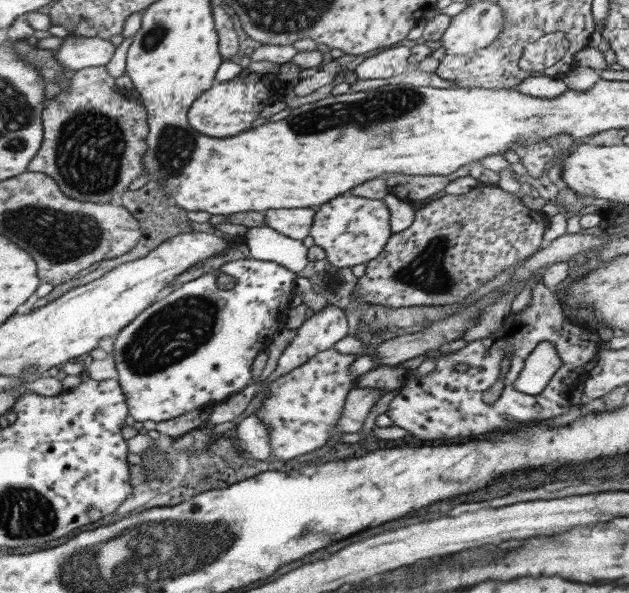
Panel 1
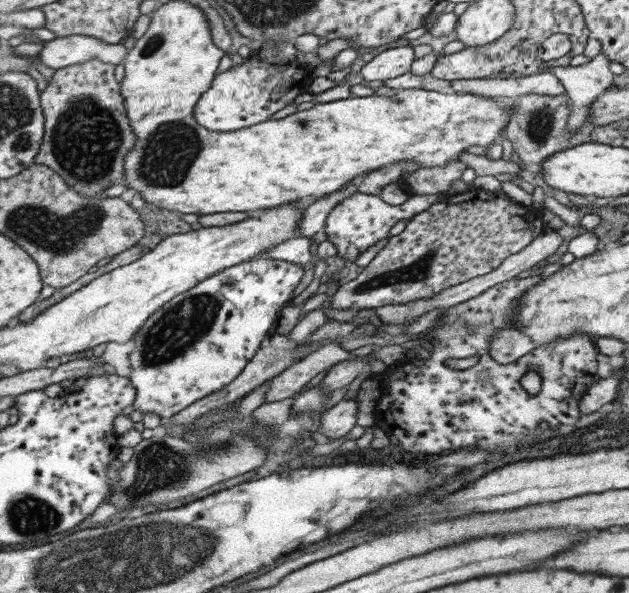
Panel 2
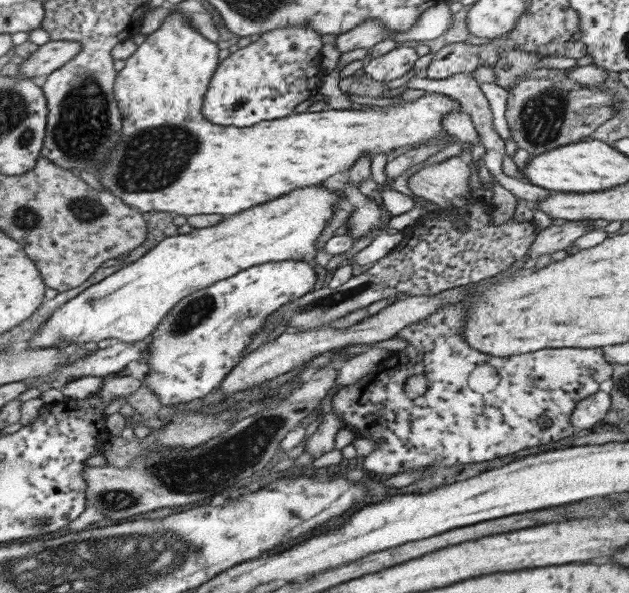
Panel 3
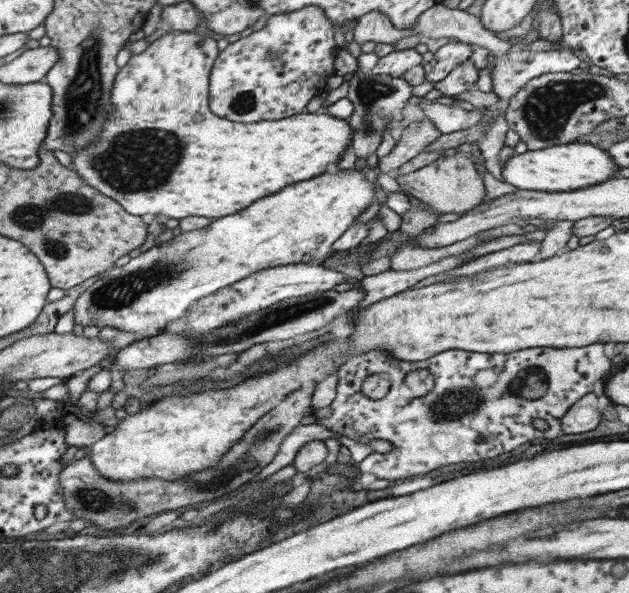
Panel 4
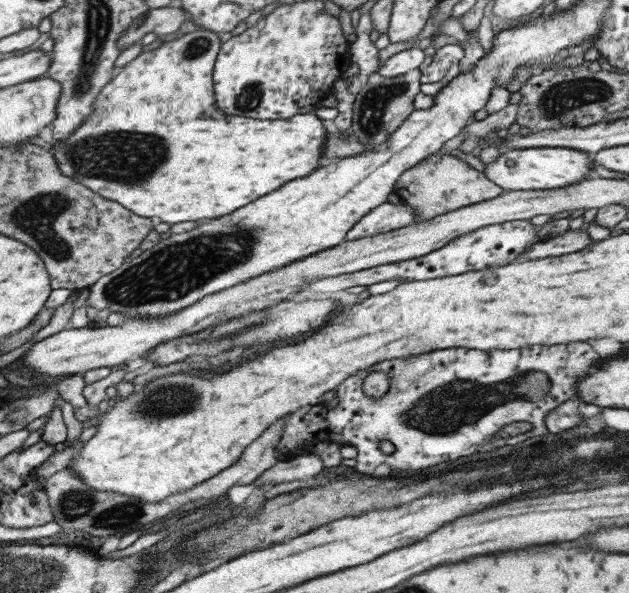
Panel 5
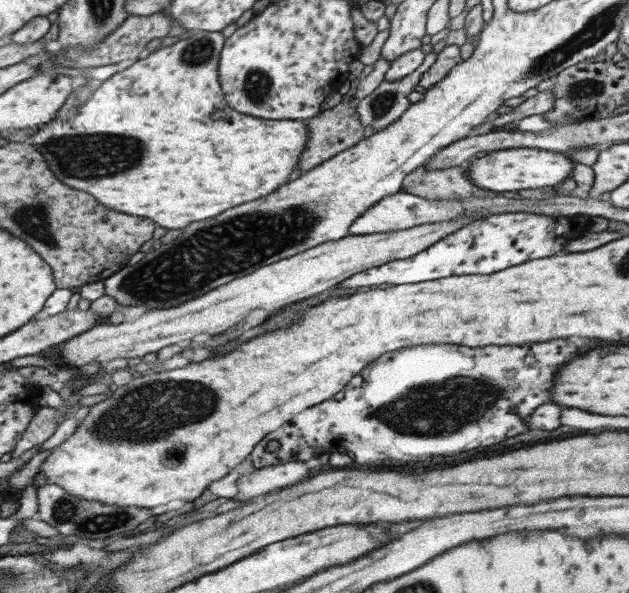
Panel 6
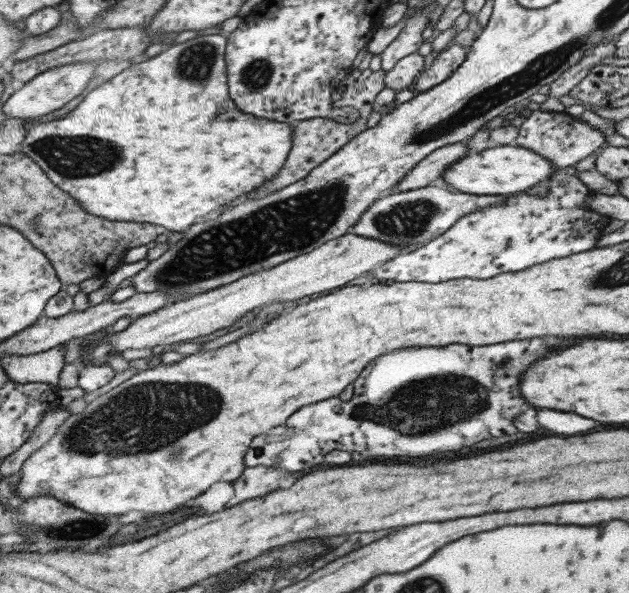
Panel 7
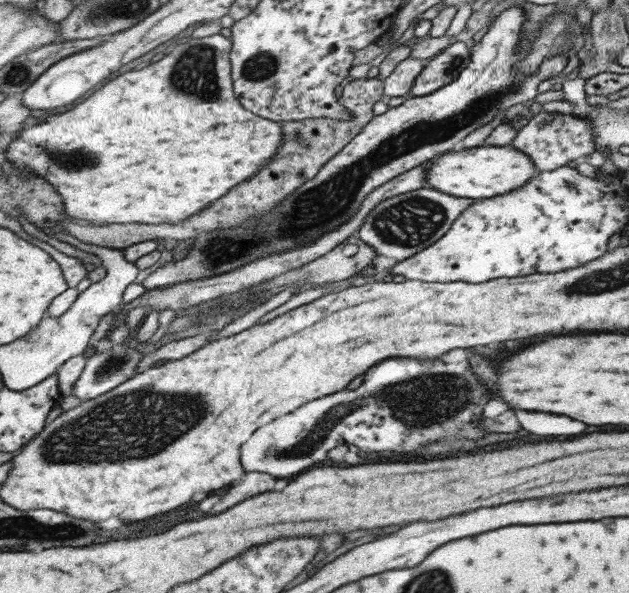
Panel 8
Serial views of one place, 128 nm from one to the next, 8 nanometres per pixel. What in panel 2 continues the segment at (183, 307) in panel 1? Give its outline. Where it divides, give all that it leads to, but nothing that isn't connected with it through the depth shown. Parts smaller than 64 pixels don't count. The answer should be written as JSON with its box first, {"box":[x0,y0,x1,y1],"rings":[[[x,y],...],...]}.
{"box":[129,258,303,418],"rings":[[[259,258],[249,260],[249,262],[241,262],[235,266],[229,266],[225,270],[219,271],[217,274],[210,275],[209,278],[197,282],[193,288],[181,292],[177,296],[173,296],[169,302],[165,302],[161,308],[157,308],[153,314],[149,314],[149,318],[145,318],[143,325],[139,326],[139,330],[133,334],[133,345],[131,352],[129,352],[129,366],[132,369],[129,377],[129,381],[133,384],[133,390],[135,391],[134,402],[132,403],[133,409],[139,412],[154,412],[158,414],[160,418],[169,418],[176,412],[184,410],[187,406],[193,405],[193,402],[197,402],[200,398],[203,398],[219,389],[228,385],[233,381],[237,374],[241,373],[245,364],[249,362],[255,352],[258,350],[263,338],[268,337],[271,333],[275,334],[275,326],[277,326],[277,318],[279,317],[280,309],[287,305],[291,292],[297,288],[297,283],[303,276],[303,266],[285,262],[283,260],[275,260],[267,258]]]}

